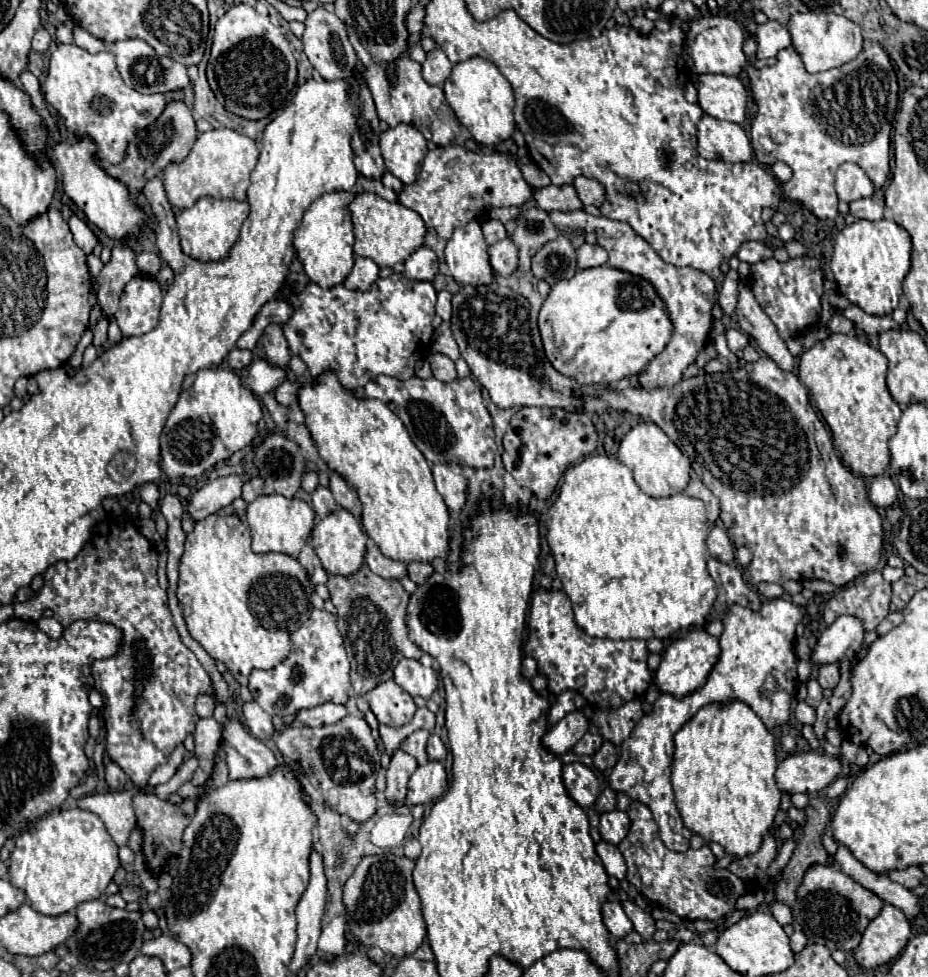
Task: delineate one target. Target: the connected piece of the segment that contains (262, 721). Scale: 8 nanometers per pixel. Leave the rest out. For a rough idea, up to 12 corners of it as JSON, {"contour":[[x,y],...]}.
{"contour":[[257,702],[243,704],[249,732],[259,740],[275,734],[271,716]]}

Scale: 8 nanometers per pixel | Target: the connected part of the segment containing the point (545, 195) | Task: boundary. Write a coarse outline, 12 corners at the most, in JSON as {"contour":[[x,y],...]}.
{"contour":[[545,186],[535,202],[545,212],[581,210],[575,186]]}

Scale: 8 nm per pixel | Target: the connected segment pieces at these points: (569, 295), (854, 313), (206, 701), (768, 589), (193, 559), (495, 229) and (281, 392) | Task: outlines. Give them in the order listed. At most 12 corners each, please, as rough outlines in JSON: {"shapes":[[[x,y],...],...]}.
{"shapes":[[[579,270],[539,312],[579,384],[639,374],[673,322],[651,282]],[[859,306],[843,314],[867,334],[881,334],[899,324],[891,316],[863,314]],[[199,694],[195,704],[201,718],[213,716],[215,698]],[[759,582],[757,590],[765,598],[783,596],[783,588],[771,582]],[[239,516],[187,534],[179,606],[233,674],[287,658],[311,614],[297,558]],[[499,220],[483,222],[487,244],[507,238],[505,226]],[[285,380],[275,398],[279,404],[289,406],[297,400],[297,382]]]}

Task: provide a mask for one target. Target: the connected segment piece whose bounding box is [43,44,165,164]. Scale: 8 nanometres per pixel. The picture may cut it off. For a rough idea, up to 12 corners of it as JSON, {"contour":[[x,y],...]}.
{"contour":[[57,44],[45,100],[99,160],[119,164],[165,108],[115,56]]}

